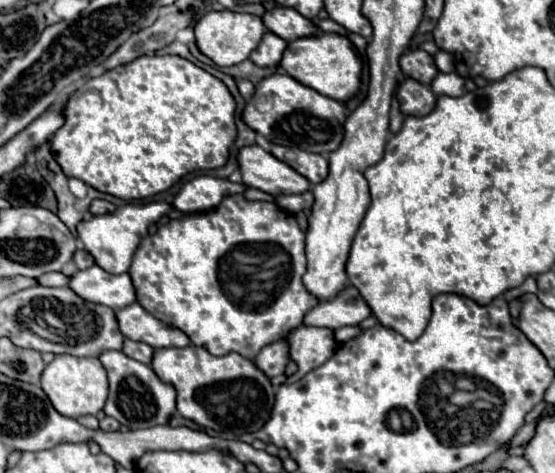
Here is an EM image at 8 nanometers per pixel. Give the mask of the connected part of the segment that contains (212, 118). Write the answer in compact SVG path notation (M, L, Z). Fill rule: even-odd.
M143 56L143 58L137 58L135 62L129 62L127 66L117 66L115 70L109 70L107 74L101 74L95 78L85 78L77 86L77 90L69 98L69 104L65 110L65 124L51 138L51 154L55 154L55 160L59 162L59 166L63 168L63 172L69 178L79 178L99 192L107 192L107 194L113 194L113 196L125 198L125 200L149 198L149 196L155 196L159 192L169 190L175 182L179 182L185 174L189 174L193 170L219 168L229 160L229 150L231 150L235 136L237 136L235 108L237 108L237 104L235 104L235 98L231 96L229 88L219 78L215 78L213 74L195 66L193 62L189 62L181 56Z

